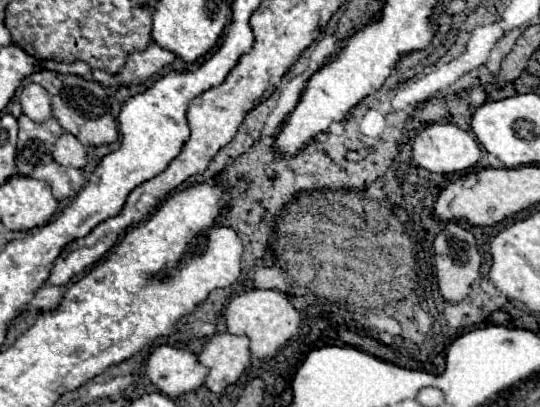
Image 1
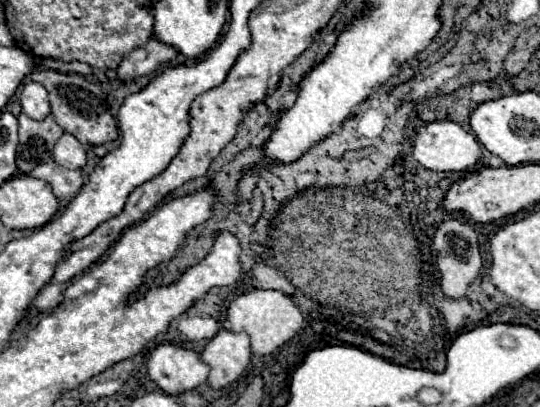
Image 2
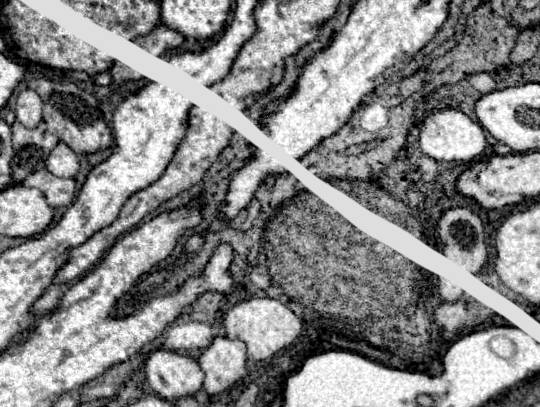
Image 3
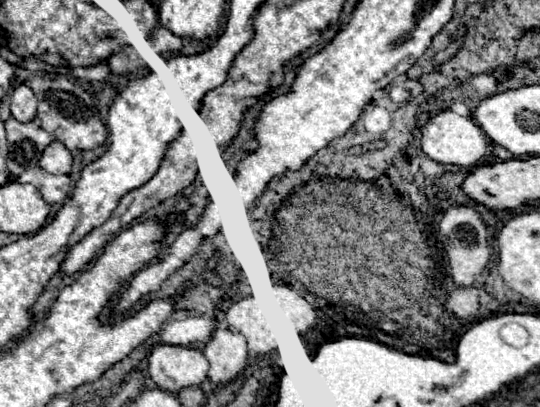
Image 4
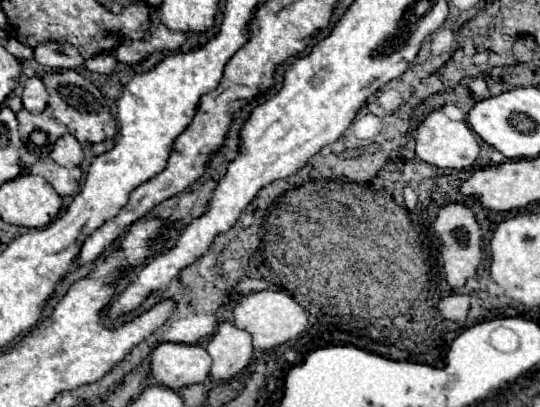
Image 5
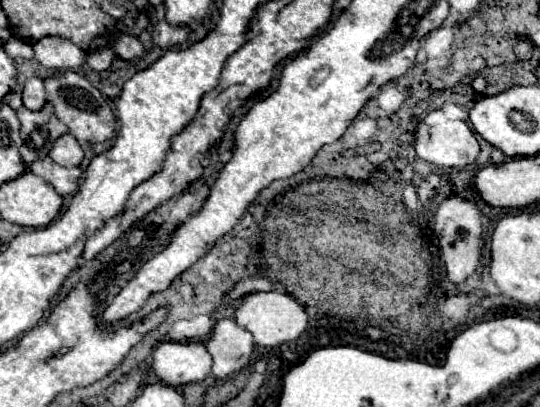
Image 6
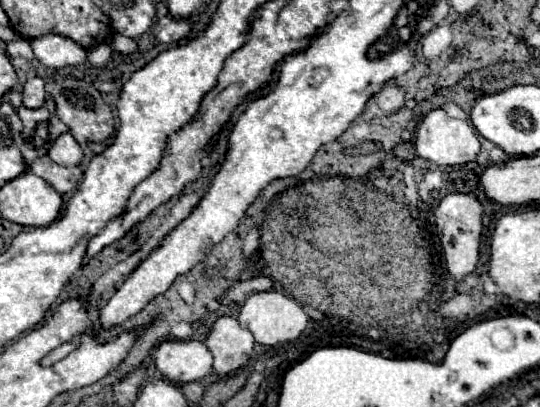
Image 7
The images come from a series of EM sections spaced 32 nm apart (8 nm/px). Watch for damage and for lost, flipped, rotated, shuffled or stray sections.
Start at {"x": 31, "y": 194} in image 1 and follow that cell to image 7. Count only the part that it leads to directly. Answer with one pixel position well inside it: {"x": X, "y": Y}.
{"x": 30, "y": 201}

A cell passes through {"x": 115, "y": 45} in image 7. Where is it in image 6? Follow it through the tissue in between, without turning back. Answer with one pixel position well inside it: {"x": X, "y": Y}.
{"x": 127, "y": 48}

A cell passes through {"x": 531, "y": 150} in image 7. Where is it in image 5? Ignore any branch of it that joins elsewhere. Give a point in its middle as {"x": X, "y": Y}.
{"x": 521, "y": 124}

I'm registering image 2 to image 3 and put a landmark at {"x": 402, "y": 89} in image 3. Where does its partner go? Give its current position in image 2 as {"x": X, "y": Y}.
{"x": 397, "y": 97}

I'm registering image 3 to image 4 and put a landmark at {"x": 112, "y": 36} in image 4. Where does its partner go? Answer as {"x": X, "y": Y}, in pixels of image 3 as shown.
{"x": 123, "y": 24}

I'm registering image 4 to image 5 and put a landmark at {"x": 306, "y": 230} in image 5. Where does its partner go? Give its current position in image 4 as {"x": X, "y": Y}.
{"x": 311, "y": 227}

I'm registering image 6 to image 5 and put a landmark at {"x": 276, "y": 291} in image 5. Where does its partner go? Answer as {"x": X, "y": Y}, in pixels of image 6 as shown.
{"x": 276, "y": 291}

